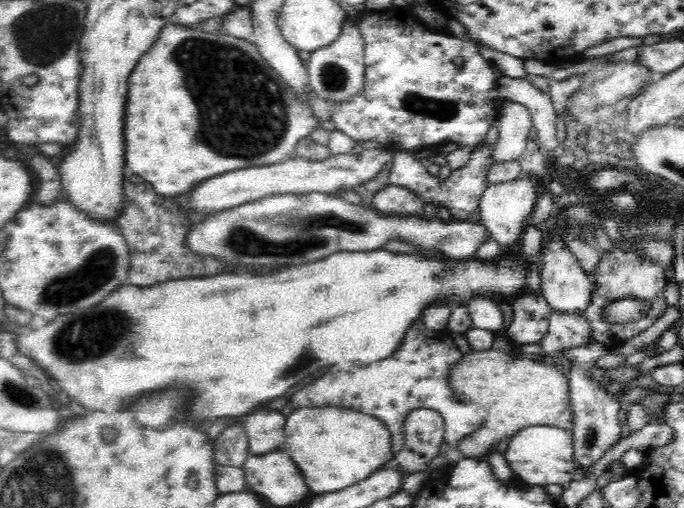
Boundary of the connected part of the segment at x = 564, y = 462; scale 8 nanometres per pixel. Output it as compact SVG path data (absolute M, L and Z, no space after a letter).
M548 425L522 428L509 439L504 456L513 470L514 480L520 478L524 483L540 484L545 488L550 484L563 486L566 482L572 482L572 478L574 478L572 432L565 428Z

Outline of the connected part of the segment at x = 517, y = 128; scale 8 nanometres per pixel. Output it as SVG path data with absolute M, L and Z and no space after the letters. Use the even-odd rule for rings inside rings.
M503 100L498 114L499 139L492 153L491 166L512 162L526 152L526 140L534 130L531 112L522 104Z

